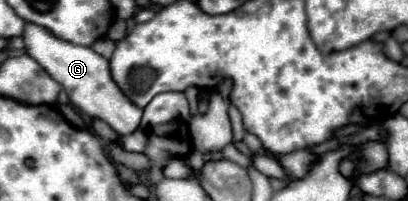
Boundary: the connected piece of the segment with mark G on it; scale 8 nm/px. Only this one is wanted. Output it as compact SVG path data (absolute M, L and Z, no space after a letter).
M27 24L23 40L27 44L29 56L37 60L49 72L49 76L55 78L65 88L73 106L77 106L91 118L107 122L119 136L127 136L139 128L143 110L135 106L113 82L109 62L103 56L93 52L89 46L61 42L59 38L53 38L53 34L49 34L47 30L41 30L39 26L33 24Z

